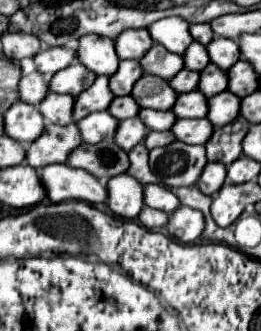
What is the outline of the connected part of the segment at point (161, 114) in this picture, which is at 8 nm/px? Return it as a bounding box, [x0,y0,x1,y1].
[138,109,176,131]

